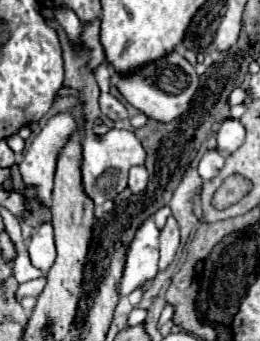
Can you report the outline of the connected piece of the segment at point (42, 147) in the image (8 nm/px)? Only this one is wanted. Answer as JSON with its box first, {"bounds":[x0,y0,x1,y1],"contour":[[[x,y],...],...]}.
{"bounds":[20,111,78,203],"contour":[[[70,111],[58,113],[46,121],[46,125],[40,129],[24,153],[24,161],[20,163],[22,179],[24,183],[34,183],[34,187],[38,187],[38,201],[42,203],[46,203],[52,195],[58,155],[70,141],[76,127],[78,119]]]}

